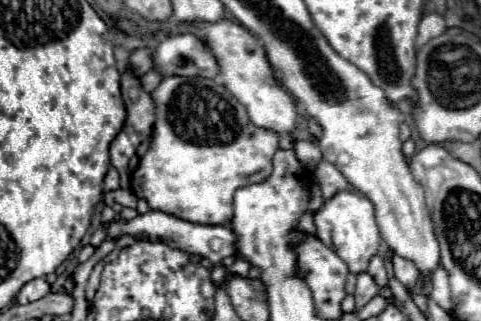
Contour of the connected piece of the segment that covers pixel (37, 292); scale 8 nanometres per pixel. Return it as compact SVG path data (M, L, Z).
M36 278L36 280L30 280L22 286L22 290L18 292L16 300L18 304L26 304L26 302L36 302L40 298L44 298L46 294L50 292L50 286L46 282L46 278Z

